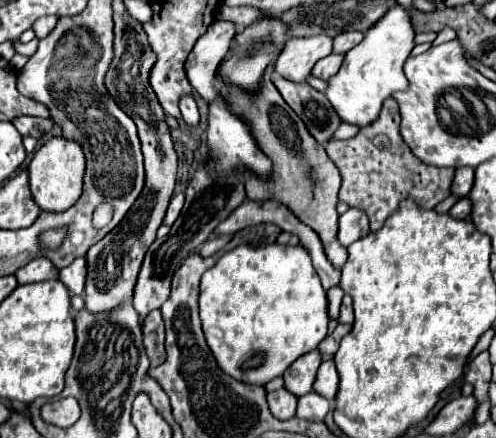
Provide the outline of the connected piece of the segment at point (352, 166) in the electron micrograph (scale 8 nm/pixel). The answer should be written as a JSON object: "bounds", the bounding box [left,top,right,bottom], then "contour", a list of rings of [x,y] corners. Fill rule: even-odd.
{"bounds":[325,98,455,232],"contour":[[[393,98],[383,102],[381,116],[369,124],[369,128],[361,128],[359,134],[349,140],[331,140],[325,150],[343,178],[339,200],[363,210],[369,218],[371,232],[383,228],[387,218],[397,212],[401,200],[411,198],[419,208],[431,210],[451,194],[455,170],[429,166],[411,154],[409,146],[399,136],[399,104]]]}

